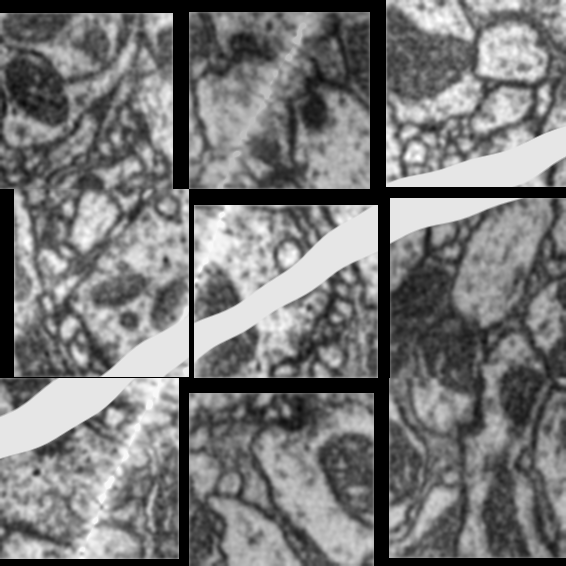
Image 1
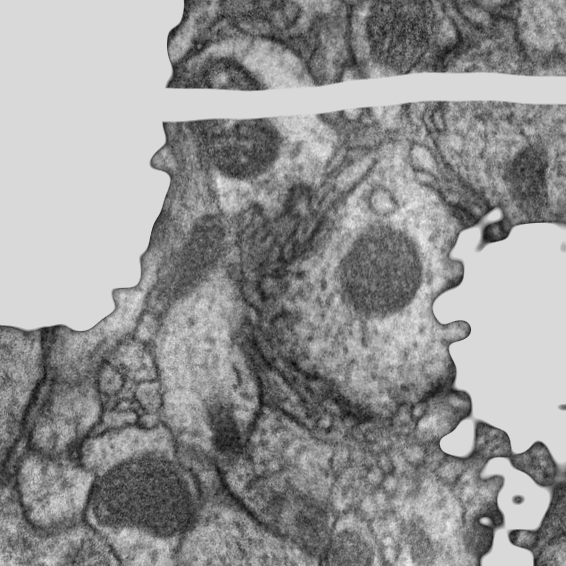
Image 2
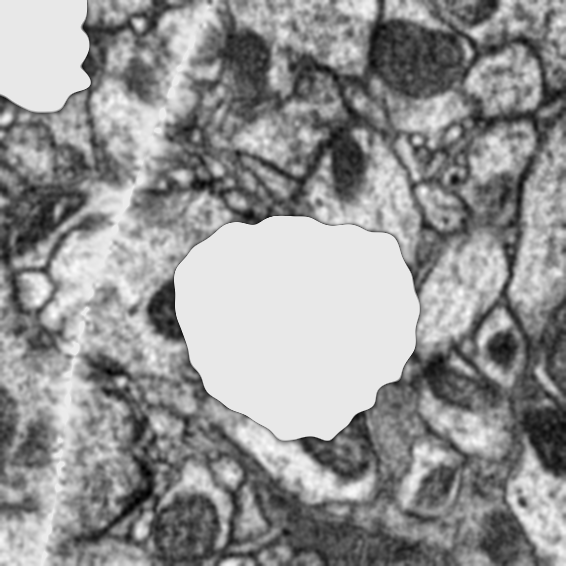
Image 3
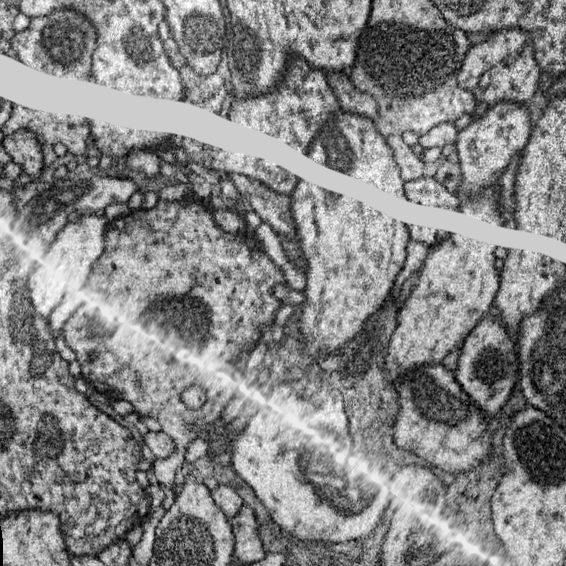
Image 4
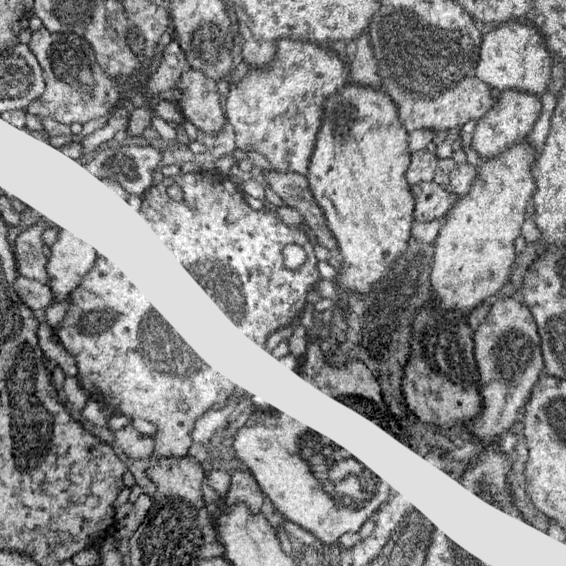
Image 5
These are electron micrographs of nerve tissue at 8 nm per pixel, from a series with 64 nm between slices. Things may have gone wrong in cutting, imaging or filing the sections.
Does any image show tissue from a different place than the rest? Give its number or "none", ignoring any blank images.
none

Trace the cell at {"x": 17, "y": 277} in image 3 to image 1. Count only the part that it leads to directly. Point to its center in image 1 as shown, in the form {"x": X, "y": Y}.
{"x": 52, "y": 266}

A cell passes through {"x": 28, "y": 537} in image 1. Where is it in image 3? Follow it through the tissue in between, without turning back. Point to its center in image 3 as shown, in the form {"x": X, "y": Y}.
{"x": 18, "y": 542}

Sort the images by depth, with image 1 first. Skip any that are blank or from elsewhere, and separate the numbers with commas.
1, 5, 2, 4, 3

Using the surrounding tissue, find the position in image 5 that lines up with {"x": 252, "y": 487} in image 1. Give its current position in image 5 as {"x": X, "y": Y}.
{"x": 239, "y": 479}

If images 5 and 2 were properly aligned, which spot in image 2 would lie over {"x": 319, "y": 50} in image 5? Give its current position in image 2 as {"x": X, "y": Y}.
{"x": 250, "y": 509}

